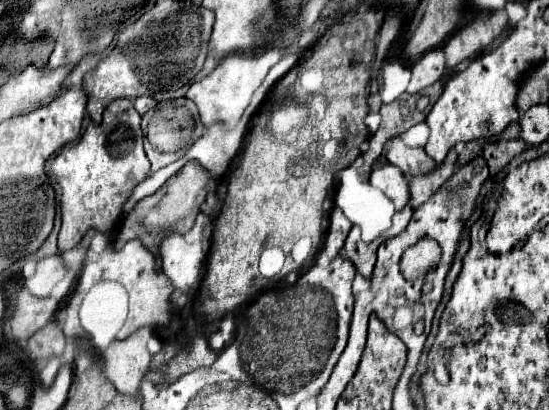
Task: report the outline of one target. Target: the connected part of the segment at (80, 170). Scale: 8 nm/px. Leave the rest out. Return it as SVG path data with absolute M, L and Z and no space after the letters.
M123 97L109 103L103 113L103 121L89 123L81 141L75 147L65 147L51 163L51 175L61 185L61 231L59 231L59 249L73 249L87 229L97 229L107 233L117 221L123 203L129 199L133 187L149 175L149 159L143 151L143 133L141 133L141 115L135 111L133 101Z

